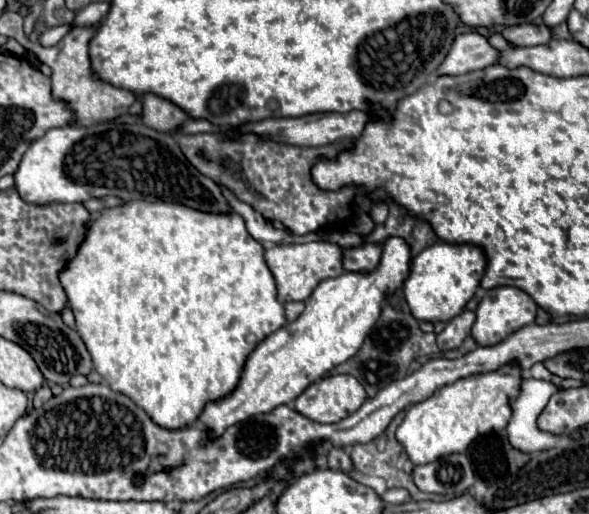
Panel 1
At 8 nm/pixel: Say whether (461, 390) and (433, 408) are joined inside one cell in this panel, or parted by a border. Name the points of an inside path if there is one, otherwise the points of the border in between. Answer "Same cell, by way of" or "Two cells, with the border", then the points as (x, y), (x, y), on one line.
Same cell, by way of (451, 405)

